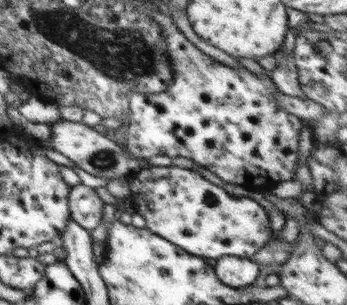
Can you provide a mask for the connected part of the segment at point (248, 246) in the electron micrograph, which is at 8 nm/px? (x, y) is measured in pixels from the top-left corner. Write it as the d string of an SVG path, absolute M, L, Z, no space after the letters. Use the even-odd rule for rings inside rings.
M175 165L154 166L136 171L135 180L130 181L131 200L136 213L146 220L146 228L161 238L169 239L179 249L203 258L236 256L253 259L255 253L273 236L268 212L250 197L231 195L223 188L206 180L201 172Z

